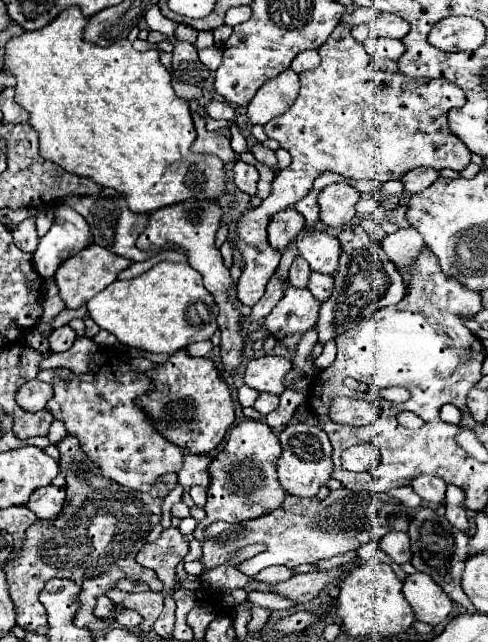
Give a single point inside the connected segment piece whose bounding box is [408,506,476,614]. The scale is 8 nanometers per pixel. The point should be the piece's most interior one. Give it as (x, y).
(438, 549)

